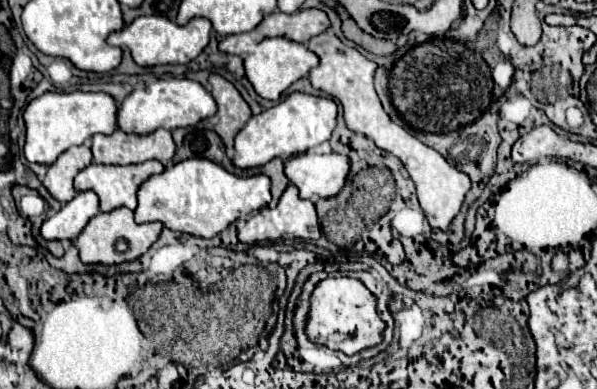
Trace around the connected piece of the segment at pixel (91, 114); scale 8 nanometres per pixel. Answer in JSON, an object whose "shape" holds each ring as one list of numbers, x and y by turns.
{"shape":[[43,93,35,97,23,113,25,121,25,157,31,163,51,165,63,151,85,143,95,133,113,133,117,129,117,105,107,93]]}

